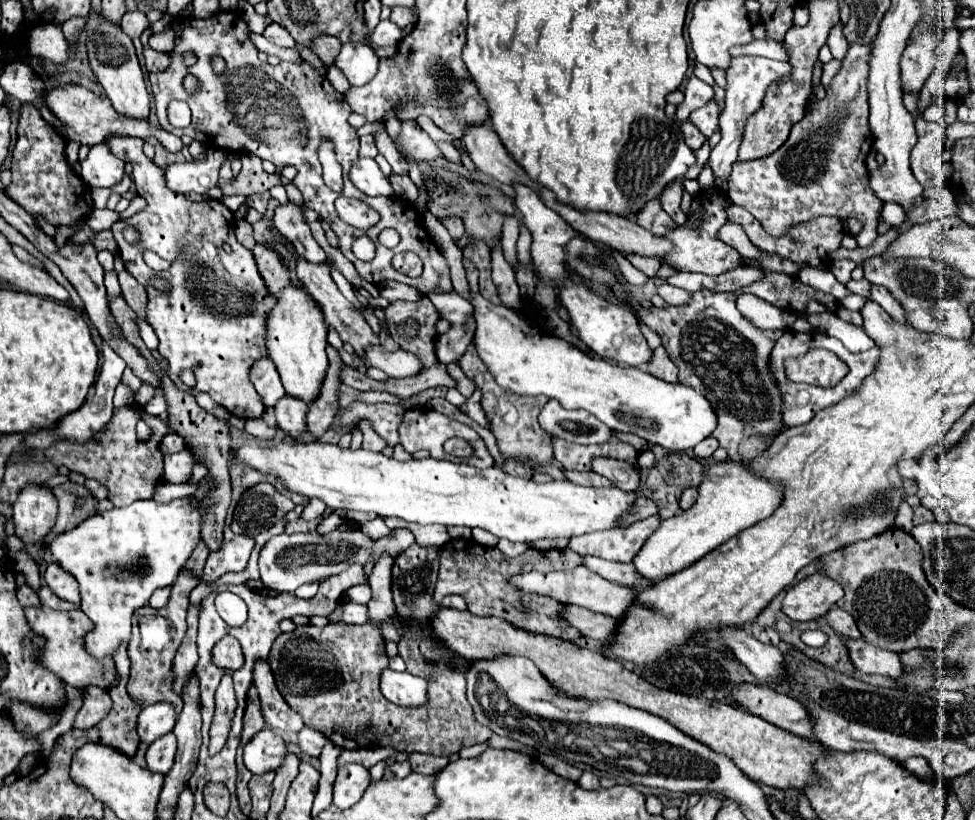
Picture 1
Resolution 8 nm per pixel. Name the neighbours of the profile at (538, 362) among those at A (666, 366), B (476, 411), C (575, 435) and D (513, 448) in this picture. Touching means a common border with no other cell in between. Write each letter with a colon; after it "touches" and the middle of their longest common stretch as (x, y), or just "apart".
A: touches (658, 377)
B: apart
C: touches (584, 410)
D: touches (499, 384)

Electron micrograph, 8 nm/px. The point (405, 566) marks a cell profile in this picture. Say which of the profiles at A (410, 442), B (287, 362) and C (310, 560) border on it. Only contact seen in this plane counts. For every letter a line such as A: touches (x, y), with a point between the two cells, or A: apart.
A: apart
B: apart
C: touches (405, 550)

